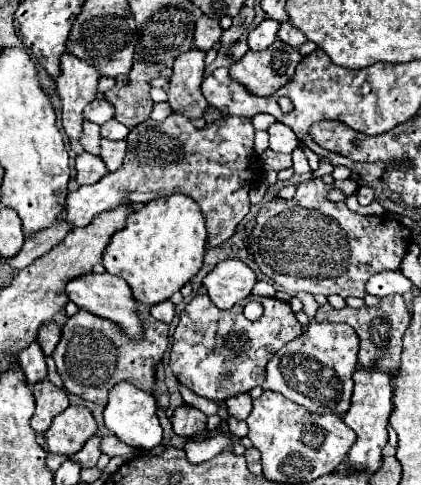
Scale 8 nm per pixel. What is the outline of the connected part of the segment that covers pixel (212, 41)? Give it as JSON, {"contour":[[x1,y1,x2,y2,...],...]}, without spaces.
{"contour":[[200,17,196,21,196,33,194,33,194,47,200,51,208,51,212,47,216,47,220,43,222,37,222,29,218,25,218,21,212,21,208,17]]}

